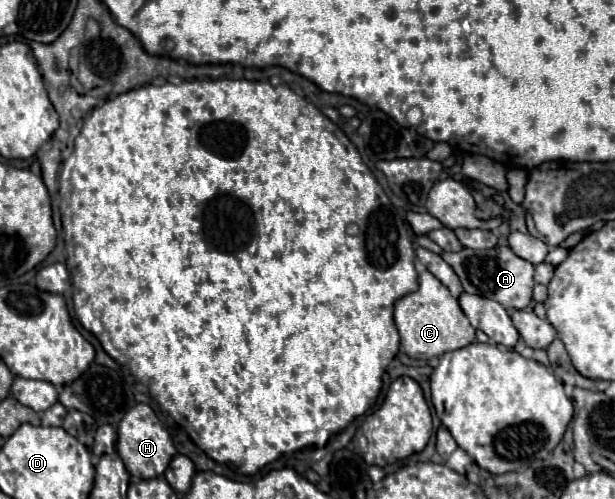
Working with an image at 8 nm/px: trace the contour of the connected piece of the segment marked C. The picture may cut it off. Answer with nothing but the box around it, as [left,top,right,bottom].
[394,271,476,359]

